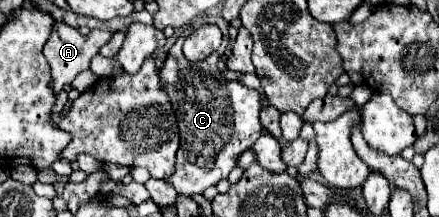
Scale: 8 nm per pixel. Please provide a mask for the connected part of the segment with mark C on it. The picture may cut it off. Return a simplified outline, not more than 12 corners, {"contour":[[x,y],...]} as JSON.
{"contour":[[223,43],[161,69],[181,137],[177,195],[203,195],[261,137],[259,93],[223,79]]}

